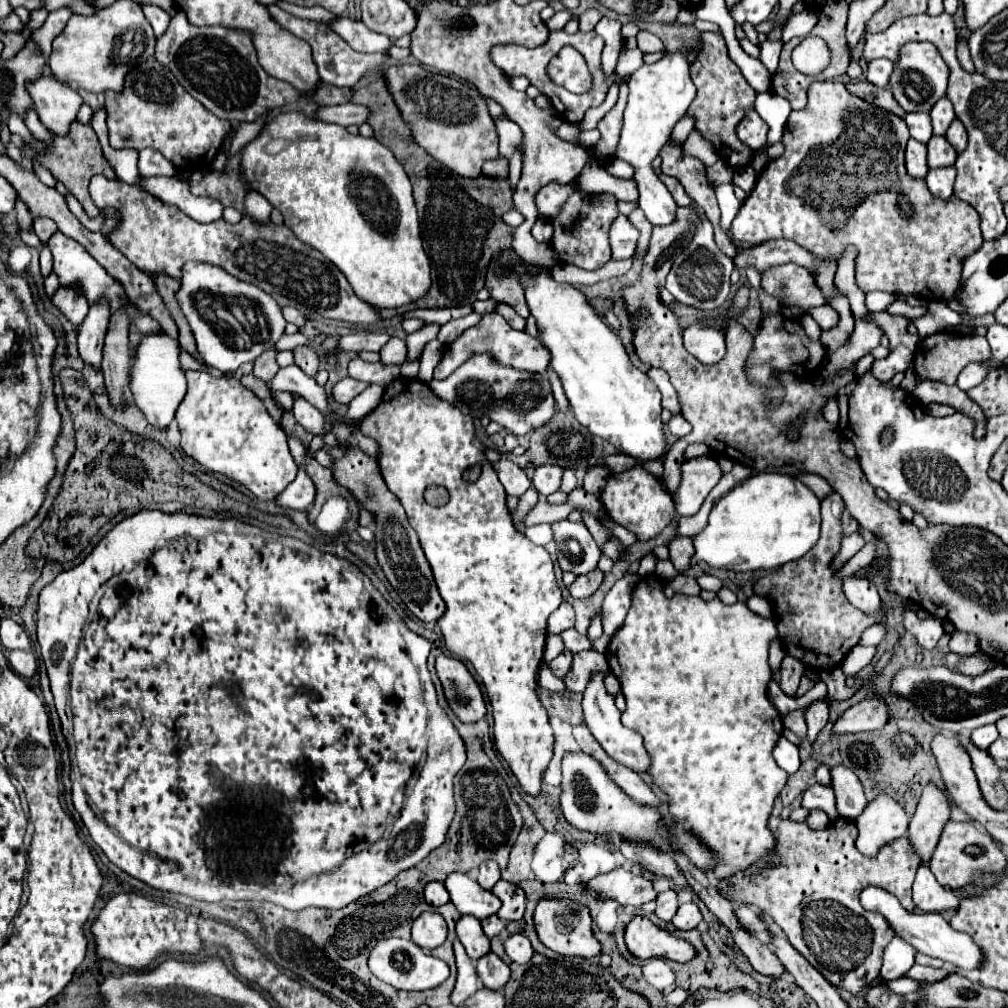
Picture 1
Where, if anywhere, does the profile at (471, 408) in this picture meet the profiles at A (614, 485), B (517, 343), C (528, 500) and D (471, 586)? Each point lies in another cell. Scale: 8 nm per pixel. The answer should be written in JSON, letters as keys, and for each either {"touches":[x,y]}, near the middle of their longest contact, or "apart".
{"A":"apart","B":{"touches":[496,362]},"C":"apart","D":{"touches":[449,402]}}

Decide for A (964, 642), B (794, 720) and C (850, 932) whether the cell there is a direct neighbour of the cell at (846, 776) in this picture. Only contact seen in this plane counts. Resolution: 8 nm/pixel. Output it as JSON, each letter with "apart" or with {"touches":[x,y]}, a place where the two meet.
{"A":"apart","B":"apart","C":{"touches":[846,818]}}

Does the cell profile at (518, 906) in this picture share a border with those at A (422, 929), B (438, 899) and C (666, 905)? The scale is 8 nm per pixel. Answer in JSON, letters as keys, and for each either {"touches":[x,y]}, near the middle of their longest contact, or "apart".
{"A":"apart","B":"apart","C":"apart"}

